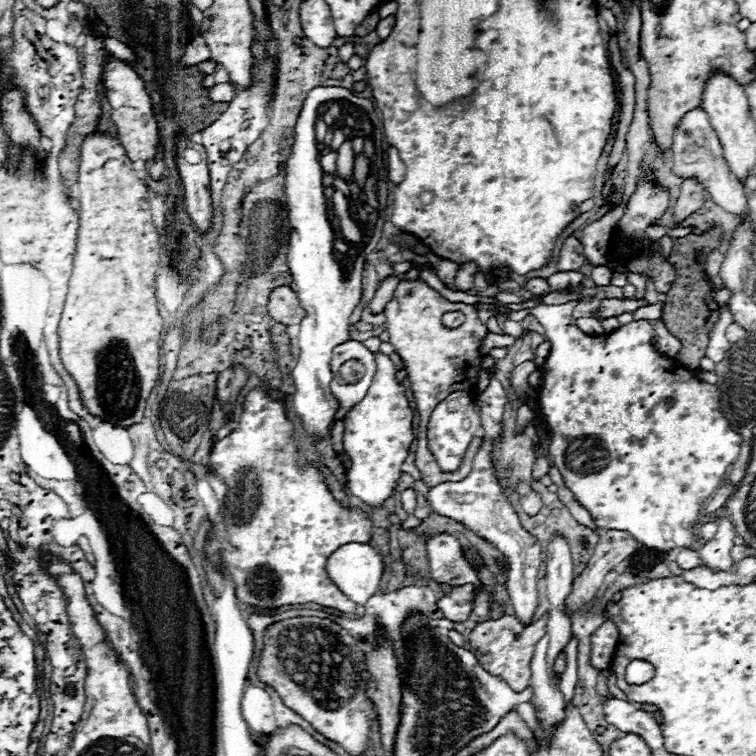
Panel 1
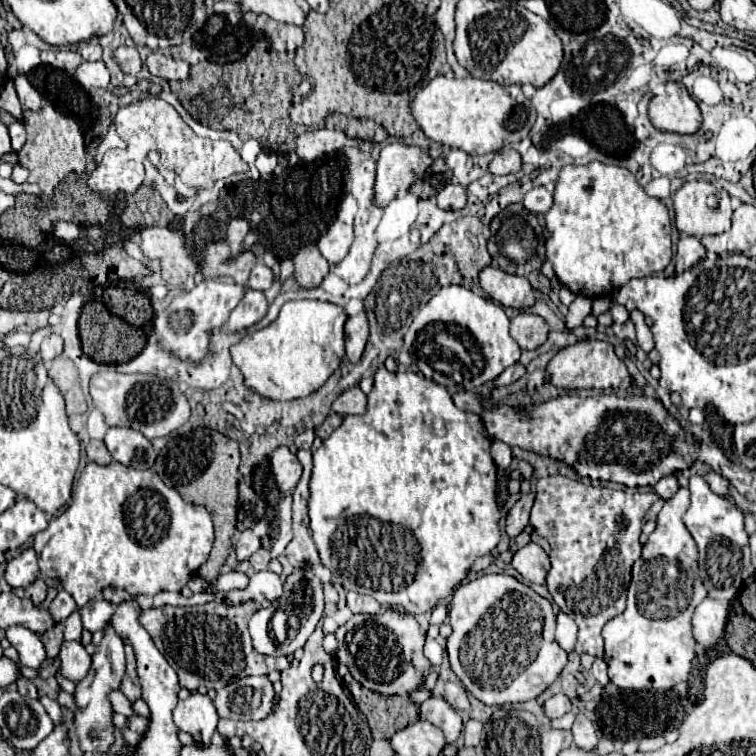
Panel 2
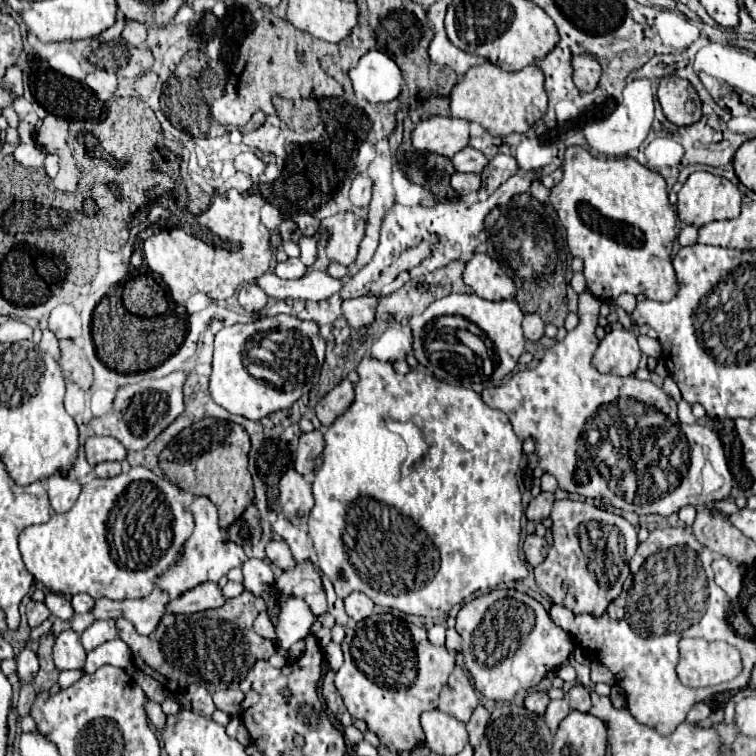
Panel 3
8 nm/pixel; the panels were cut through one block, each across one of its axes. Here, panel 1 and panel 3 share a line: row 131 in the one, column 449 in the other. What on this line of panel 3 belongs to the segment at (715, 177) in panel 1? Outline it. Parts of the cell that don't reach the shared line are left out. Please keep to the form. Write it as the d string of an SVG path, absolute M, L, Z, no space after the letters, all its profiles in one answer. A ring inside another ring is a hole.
M456 666L454 672L450 674L446 686L440 692L438 708L462 722L468 722L468 718L472 716L476 706L478 706L476 690L474 690L472 682L468 680L468 676L464 674L464 670L460 666Z

